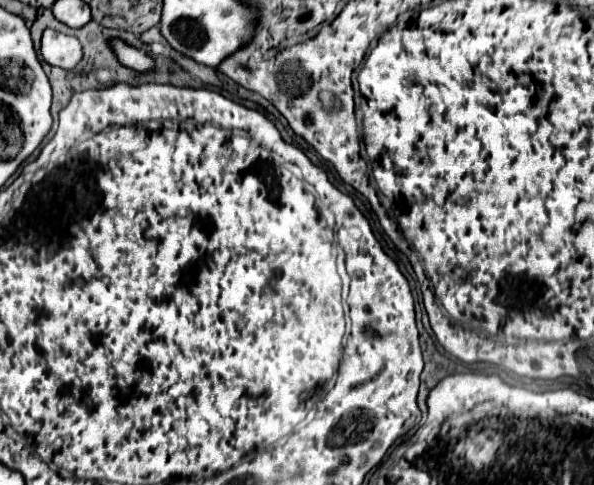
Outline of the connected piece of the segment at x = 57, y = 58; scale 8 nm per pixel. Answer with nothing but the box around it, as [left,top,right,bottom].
[41,29,83,69]

